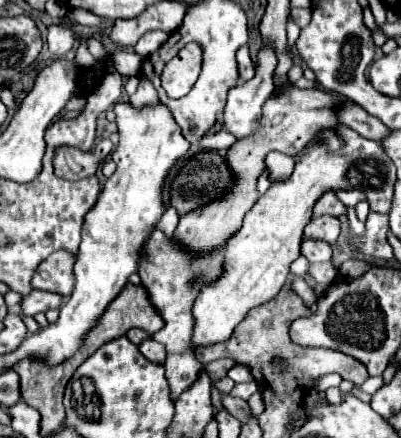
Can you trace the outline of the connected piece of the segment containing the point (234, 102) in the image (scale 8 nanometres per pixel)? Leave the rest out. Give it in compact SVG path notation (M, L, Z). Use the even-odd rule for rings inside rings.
M267 42L265 46L261 46L259 54L257 54L257 64L255 64L255 76L247 82L239 82L237 86L233 86L229 90L229 96L227 96L227 104L225 104L225 110L223 110L223 126L233 132L237 138L245 138L249 136L255 128L257 128L257 122L261 118L261 106L263 102L271 96L273 88L275 88L275 82L273 82L273 74L275 74L275 68L277 68L277 54L275 54L275 46L271 42Z

